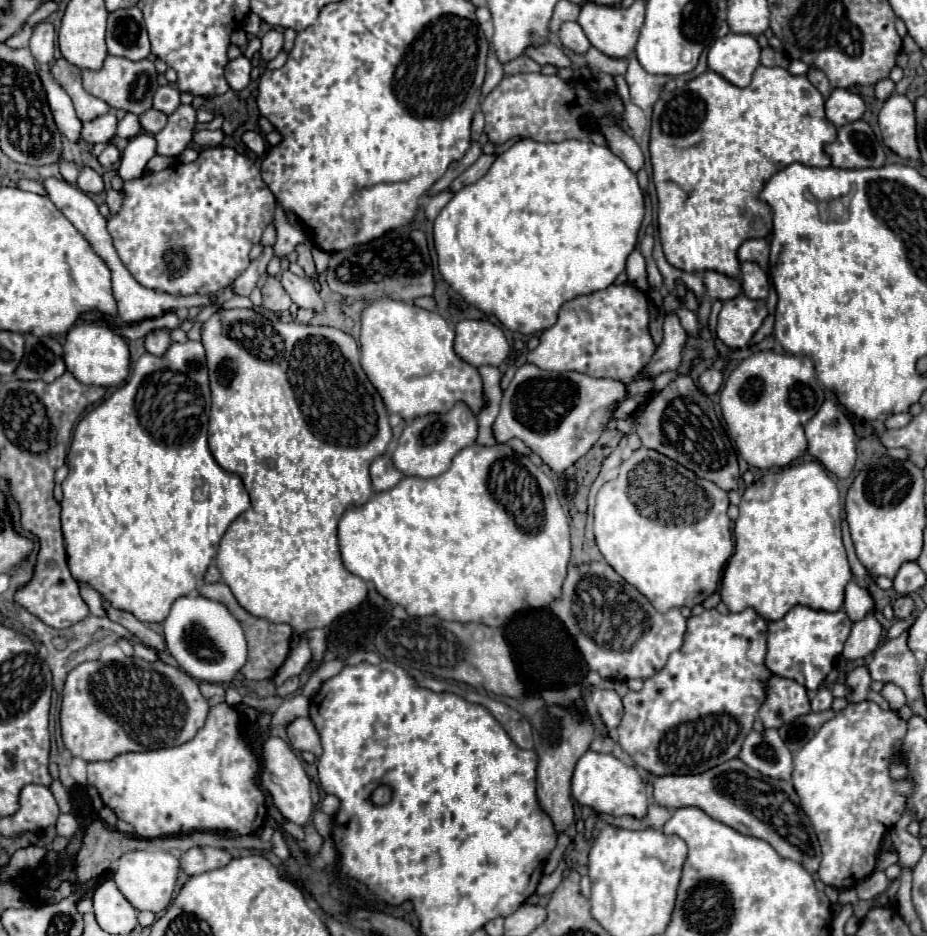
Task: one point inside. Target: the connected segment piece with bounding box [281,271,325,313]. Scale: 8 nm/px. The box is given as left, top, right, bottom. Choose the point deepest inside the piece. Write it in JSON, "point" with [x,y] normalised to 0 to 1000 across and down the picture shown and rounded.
{"point":[326,313]}

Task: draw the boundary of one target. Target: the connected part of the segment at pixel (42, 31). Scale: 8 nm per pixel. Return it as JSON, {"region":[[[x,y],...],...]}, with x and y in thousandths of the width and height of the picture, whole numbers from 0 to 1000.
{"region":[[[46,22],[36,31],[31,52],[33,52],[33,57],[42,69],[53,69],[57,65],[59,29],[53,22]]]}

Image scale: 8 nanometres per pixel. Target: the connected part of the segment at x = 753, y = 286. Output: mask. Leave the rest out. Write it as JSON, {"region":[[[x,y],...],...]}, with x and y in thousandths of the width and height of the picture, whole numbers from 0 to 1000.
{"region":[[[812,279],[799,283],[799,298],[802,298],[802,313],[808,319],[827,319],[830,313],[830,298],[827,292]]]}

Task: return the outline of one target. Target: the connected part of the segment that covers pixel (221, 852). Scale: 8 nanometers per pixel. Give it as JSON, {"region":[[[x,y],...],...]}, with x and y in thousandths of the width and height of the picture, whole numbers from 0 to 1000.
{"region":[[[210,905],[197,911],[195,916],[195,931],[202,935],[215,935],[230,928],[238,928],[238,924],[245,924],[251,918],[251,913],[243,907],[230,907],[230,905]]]}

